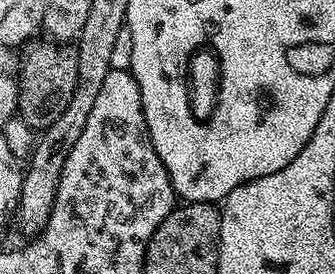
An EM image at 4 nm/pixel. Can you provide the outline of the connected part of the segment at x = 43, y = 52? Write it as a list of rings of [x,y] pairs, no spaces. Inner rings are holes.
[[[51,40],[40,41],[33,41],[23,51],[25,54],[19,59],[18,71],[16,109],[19,118],[33,132],[45,130],[47,126],[54,124],[54,120],[58,120],[58,116],[62,116],[62,112],[66,112],[70,96],[74,96],[74,88],[78,84],[78,52],[75,45],[57,44]]]

